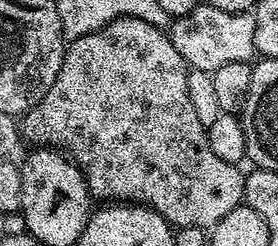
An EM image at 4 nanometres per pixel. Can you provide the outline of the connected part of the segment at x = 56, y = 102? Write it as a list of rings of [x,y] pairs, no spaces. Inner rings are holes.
[[[120,16],[117,20],[110,21],[105,28],[94,30],[85,36],[77,36],[65,47],[62,66],[58,70],[58,78],[54,78],[54,86],[46,90],[46,94],[40,99],[40,103],[28,109],[22,116],[22,136],[32,146],[47,146],[53,150],[59,150],[63,155],[71,158],[76,167],[80,169],[89,193],[96,196],[100,202],[131,202],[143,204],[153,208],[167,224],[176,228],[186,226],[198,226],[205,230],[211,230],[217,222],[230,214],[230,210],[241,207],[244,204],[244,178],[245,173],[230,162],[222,162],[214,150],[210,150],[208,141],[208,129],[202,122],[198,122],[198,114],[190,103],[190,90],[186,86],[188,82],[189,64],[175,49],[171,35],[163,27],[146,22],[142,18],[133,16]]]

